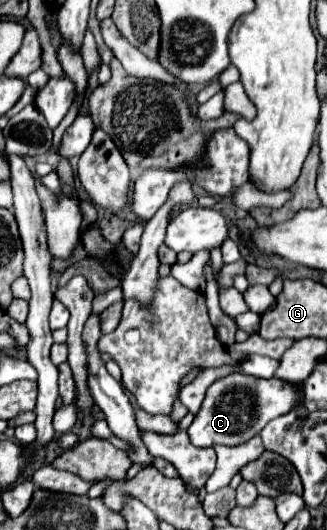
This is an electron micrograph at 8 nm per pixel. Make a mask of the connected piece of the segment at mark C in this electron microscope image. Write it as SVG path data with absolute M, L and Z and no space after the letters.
M232 373L216 383L212 383L206 391L206 399L188 427L190 443L196 447L212 447L212 445L240 445L256 437L264 425L280 415L286 415L294 405L300 405L300 385L284 383L276 377L260 379L246 373Z

